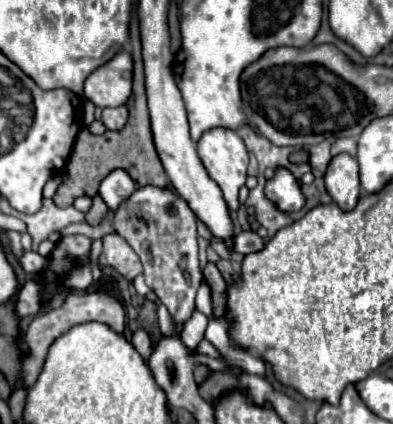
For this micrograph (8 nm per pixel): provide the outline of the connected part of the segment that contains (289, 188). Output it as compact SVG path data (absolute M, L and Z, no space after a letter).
M277 167L273 177L265 183L265 197L283 213L301 211L305 205L305 195L299 181L287 167Z

